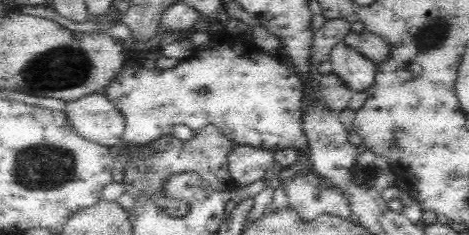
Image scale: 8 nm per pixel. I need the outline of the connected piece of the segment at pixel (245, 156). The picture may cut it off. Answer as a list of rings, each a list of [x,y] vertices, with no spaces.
[[[236,145],[227,155],[228,171],[238,188],[262,180],[274,161],[274,151],[247,145]]]

